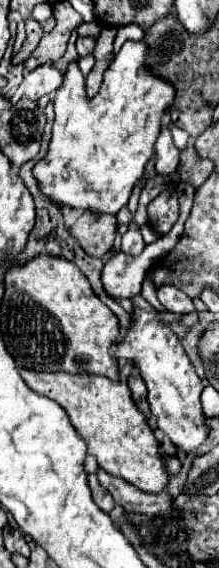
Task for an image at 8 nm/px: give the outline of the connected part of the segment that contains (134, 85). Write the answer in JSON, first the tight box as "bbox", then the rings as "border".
{"bbox":[33,43,175,213],"border":[[[123,43],[87,111],[55,107],[49,153],[33,167],[33,175],[41,191],[57,205],[89,207],[99,213],[117,213],[127,205],[133,185],[155,151],[163,117],[175,99],[175,87],[147,67],[147,51],[147,43]]]}

